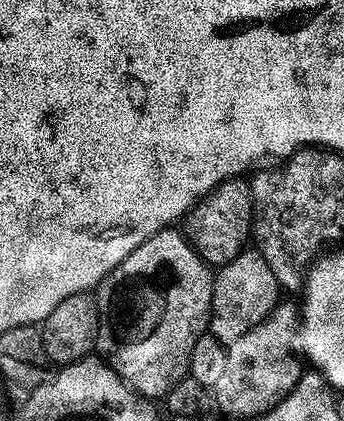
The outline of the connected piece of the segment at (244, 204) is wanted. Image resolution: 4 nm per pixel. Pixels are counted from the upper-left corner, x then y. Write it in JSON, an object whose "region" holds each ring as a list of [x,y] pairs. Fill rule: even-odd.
{"region":[[[245,178],[225,179],[201,196],[185,213],[183,235],[206,264],[220,266],[234,260],[240,252],[246,251],[253,227],[250,185],[250,181],[245,181]]]}

